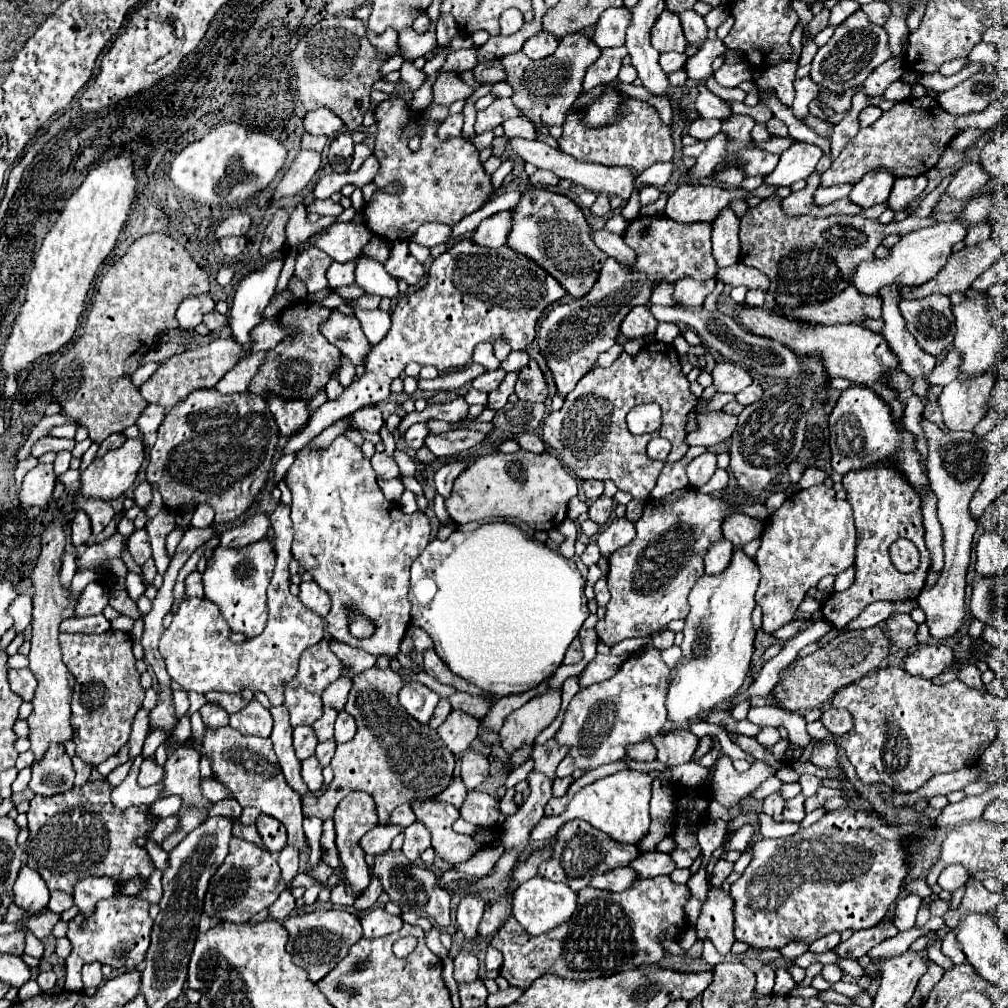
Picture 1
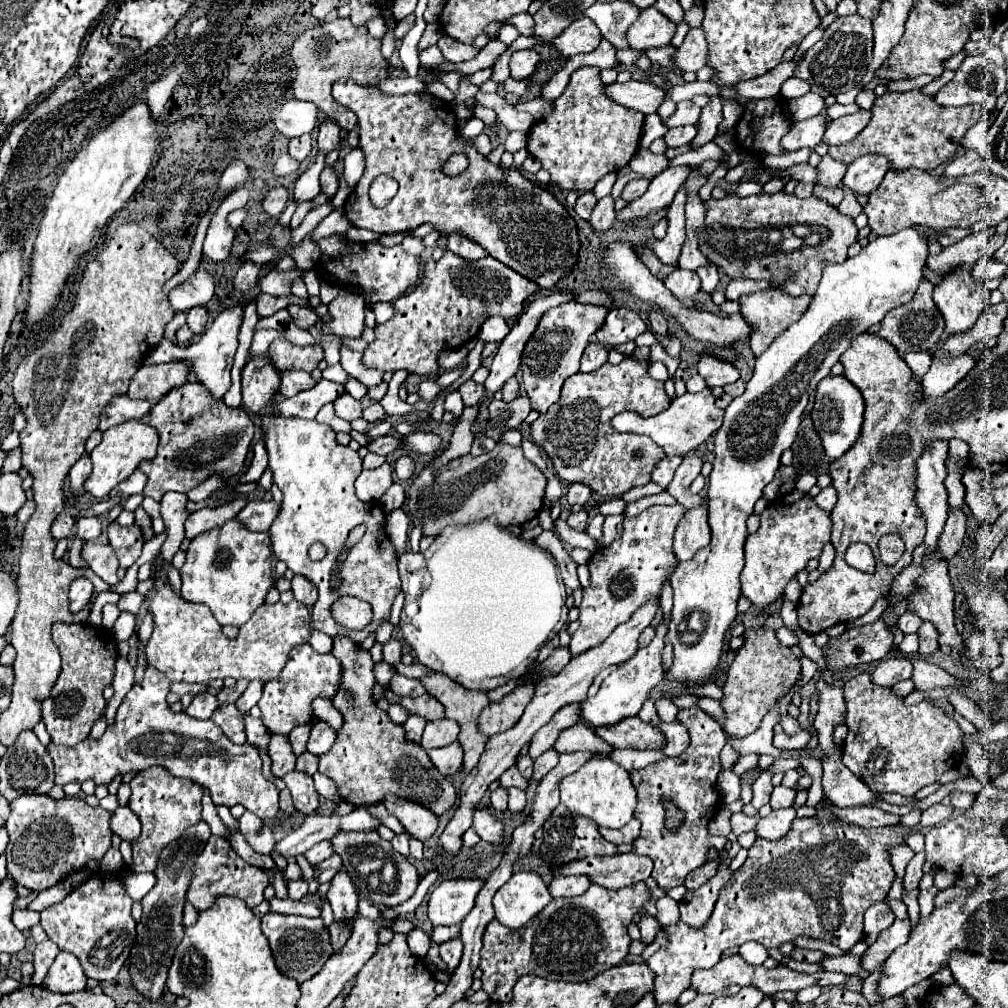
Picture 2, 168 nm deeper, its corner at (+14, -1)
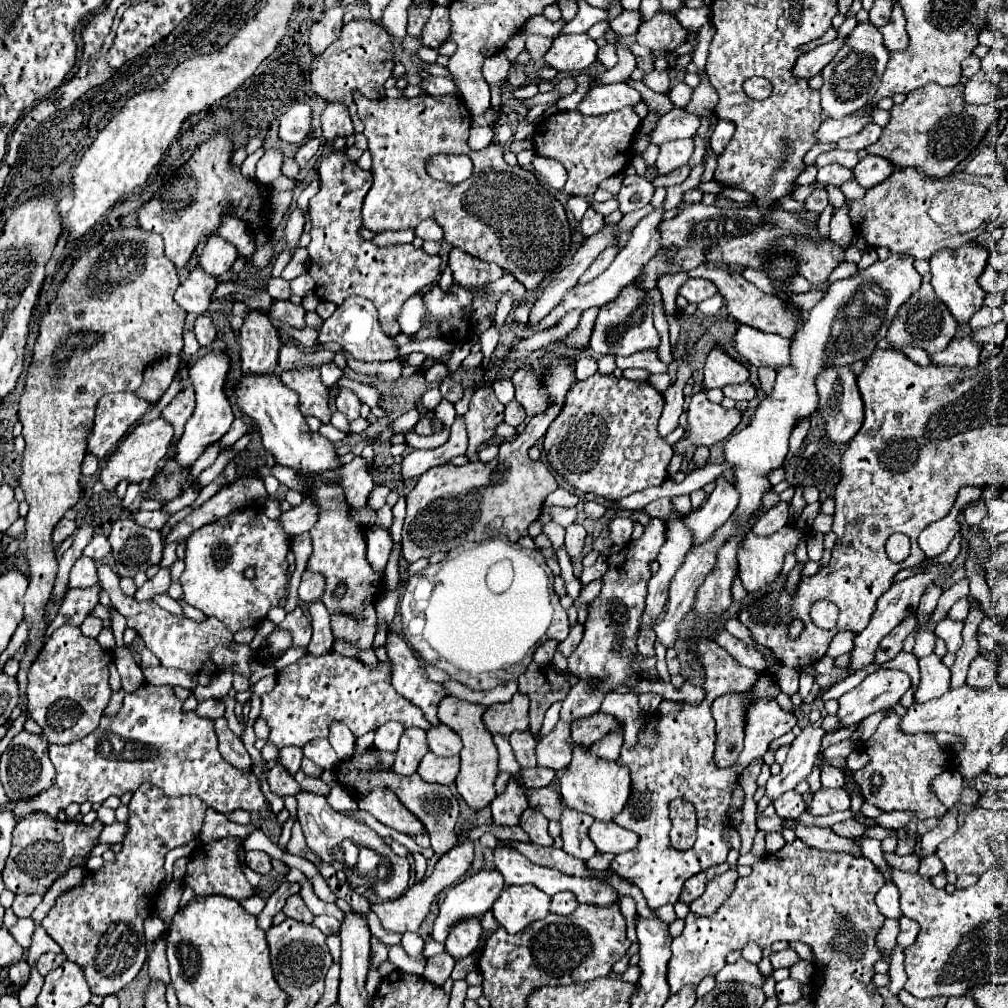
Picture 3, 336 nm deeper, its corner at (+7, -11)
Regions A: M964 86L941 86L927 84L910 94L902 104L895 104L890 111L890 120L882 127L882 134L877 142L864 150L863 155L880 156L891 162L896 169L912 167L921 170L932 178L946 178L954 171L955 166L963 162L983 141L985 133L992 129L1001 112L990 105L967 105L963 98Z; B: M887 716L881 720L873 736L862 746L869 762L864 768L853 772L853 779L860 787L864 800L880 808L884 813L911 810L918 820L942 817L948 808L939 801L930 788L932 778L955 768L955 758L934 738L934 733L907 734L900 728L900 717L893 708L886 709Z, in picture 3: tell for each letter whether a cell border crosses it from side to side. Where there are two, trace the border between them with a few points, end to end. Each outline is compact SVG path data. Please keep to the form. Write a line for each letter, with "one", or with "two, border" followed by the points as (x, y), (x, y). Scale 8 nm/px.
A: one
B: one

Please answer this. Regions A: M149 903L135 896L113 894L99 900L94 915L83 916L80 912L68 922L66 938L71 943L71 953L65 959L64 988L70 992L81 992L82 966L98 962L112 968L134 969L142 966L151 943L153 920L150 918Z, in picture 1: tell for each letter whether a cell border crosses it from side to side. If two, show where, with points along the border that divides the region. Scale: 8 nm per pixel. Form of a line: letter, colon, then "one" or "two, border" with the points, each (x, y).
A: one

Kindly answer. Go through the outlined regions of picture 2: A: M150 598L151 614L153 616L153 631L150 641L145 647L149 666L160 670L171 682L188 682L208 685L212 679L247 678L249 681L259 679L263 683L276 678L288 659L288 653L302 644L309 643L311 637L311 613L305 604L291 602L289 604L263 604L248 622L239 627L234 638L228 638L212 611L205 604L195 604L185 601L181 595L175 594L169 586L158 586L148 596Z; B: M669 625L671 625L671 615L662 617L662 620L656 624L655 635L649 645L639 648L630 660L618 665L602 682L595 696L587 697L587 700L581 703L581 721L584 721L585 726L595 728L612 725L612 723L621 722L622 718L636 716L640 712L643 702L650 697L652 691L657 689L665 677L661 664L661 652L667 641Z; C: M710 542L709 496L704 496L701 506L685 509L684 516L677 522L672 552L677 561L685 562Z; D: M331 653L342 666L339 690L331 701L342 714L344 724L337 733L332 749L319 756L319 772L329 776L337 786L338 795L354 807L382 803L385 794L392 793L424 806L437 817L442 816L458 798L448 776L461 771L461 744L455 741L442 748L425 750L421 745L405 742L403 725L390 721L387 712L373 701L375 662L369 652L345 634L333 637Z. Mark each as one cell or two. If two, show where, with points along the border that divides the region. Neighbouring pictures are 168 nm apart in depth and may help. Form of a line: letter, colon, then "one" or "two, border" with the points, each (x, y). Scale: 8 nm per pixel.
A: one
B: one
C: one
D: two, border (425, 750), (424, 752), (428, 760), (447, 777)

